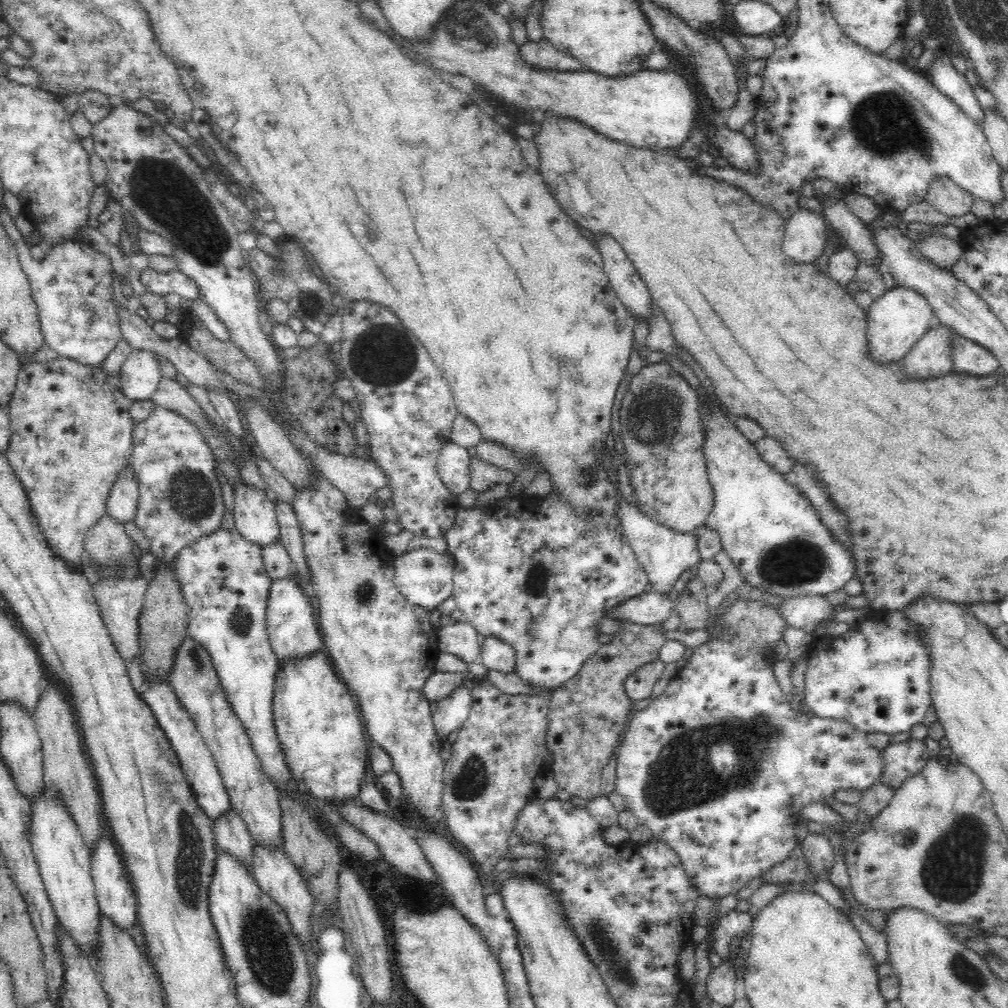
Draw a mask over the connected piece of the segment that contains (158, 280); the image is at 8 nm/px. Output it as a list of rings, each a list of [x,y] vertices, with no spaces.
[[[148,268],[142,272],[140,280],[146,287],[146,291],[153,294],[162,296],[174,294],[183,300],[200,300],[198,286],[179,270],[157,272],[152,268]]]

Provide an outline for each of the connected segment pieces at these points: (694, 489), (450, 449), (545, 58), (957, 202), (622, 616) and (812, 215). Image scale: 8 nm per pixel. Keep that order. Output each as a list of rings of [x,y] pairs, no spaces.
[[[666,362],[659,364],[649,364],[644,366],[638,374],[633,376],[632,382],[629,384],[626,397],[621,401],[622,408],[620,408],[620,436],[624,442],[624,462],[628,468],[628,475],[630,476],[631,485],[633,487],[634,496],[639,504],[640,510],[646,516],[649,516],[657,524],[664,525],[672,530],[678,532],[692,532],[696,528],[705,526],[711,520],[711,512],[714,509],[714,493],[710,479],[708,478],[707,464],[703,455],[703,426],[699,417],[699,396],[692,388],[692,383],[689,383],[682,375],[672,370],[672,367]]]
[[[452,441],[446,443],[437,460],[438,475],[444,485],[454,493],[460,495],[469,489],[470,484],[470,456],[463,446]]]
[[[545,38],[540,42],[528,40],[520,46],[520,55],[526,63],[540,69],[582,71],[582,62],[568,53],[554,48]]]
[[[936,177],[930,181],[925,200],[946,216],[962,216],[972,208],[972,193],[956,185],[948,177]]]
[[[654,591],[644,592],[622,601],[614,610],[609,610],[607,616],[634,624],[662,624],[667,619],[670,604],[671,598]]]
[[[801,207],[785,224],[784,253],[796,264],[816,263],[829,244],[824,216]]]

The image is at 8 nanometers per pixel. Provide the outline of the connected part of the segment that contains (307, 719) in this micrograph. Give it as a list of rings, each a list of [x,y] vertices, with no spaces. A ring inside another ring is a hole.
[[[323,649],[306,658],[294,658],[290,662],[278,660],[272,704],[276,735],[293,778],[322,802],[331,801],[340,804],[354,800],[366,775],[369,743],[364,736],[358,702],[350,692],[349,686],[328,662]]]

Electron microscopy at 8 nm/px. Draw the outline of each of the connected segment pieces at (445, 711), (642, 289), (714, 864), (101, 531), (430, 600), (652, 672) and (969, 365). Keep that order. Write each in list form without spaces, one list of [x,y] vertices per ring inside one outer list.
[[[465,684],[456,686],[446,698],[436,701],[433,726],[440,741],[444,742],[452,732],[464,725],[470,715],[472,703],[470,689]]]
[[[600,234],[596,242],[603,261],[603,270],[620,301],[636,320],[643,317],[648,322],[652,298],[646,283],[629,262],[622,246],[618,246],[618,242],[610,234]]]
[[[738,598],[736,602],[725,602],[724,599],[717,610],[717,614],[719,614],[719,618],[722,620],[722,623],[719,624],[720,629],[715,629],[716,618],[712,617],[710,614],[710,622],[708,622],[708,626],[704,628],[708,631],[710,635],[710,640],[700,646],[697,646],[697,648],[694,648],[686,664],[676,672],[676,675],[674,675],[670,682],[667,684],[665,690],[659,696],[652,699],[649,702],[648,706],[644,708],[644,710],[636,711],[636,714],[634,714],[634,718],[630,720],[630,724],[628,724],[628,730],[626,730],[626,736],[624,736],[624,742],[622,742],[622,746],[618,748],[616,763],[617,782],[615,787],[615,791],[620,794],[620,796],[624,797],[627,810],[636,817],[637,824],[647,826],[650,831],[652,831],[654,839],[665,843],[671,850],[674,850],[674,852],[676,852],[676,855],[678,855],[678,857],[680,857],[681,863],[685,868],[685,873],[689,878],[690,884],[692,884],[692,886],[694,886],[694,888],[702,896],[708,896],[708,898],[712,898],[715,900],[724,896],[728,896],[728,894],[735,894],[737,890],[744,888],[746,884],[750,882],[750,880],[756,877],[760,877],[761,874],[764,874],[764,872],[768,872],[768,870],[770,870],[772,866],[776,866],[776,864],[780,864],[780,862],[784,862],[784,860],[788,858],[788,856],[797,845],[797,839],[793,826],[794,824],[801,822],[799,814],[800,808],[802,808],[802,806],[806,806],[806,804],[810,804],[811,802],[824,803],[824,805],[829,806],[827,802],[830,799],[834,799],[834,792],[840,789],[856,789],[860,791],[866,790],[867,788],[870,788],[870,786],[878,783],[878,778],[882,776],[882,766],[884,766],[881,759],[880,751],[868,745],[867,734],[861,732],[861,730],[854,728],[854,726],[851,726],[848,722],[835,719],[822,719],[813,714],[810,716],[806,716],[802,713],[799,713],[798,715],[795,714],[790,704],[790,697],[780,689],[778,681],[776,681],[776,677],[774,677],[774,671],[772,670],[773,664],[776,660],[772,650],[776,642],[783,638],[784,629],[789,626],[789,624],[782,618],[782,615],[778,612],[776,606],[767,606],[767,604],[764,604],[761,600],[751,600],[750,598],[746,598],[746,600],[739,600]]]
[[[108,514],[102,515],[84,538],[81,572],[92,585],[96,584],[98,575],[89,567],[89,562],[94,561],[98,565],[126,565],[126,578],[137,579],[140,570],[138,563],[133,562],[131,548],[132,539],[124,532],[124,525]]]
[[[415,547],[394,556],[393,565],[395,568],[394,584],[398,587],[400,594],[404,595],[410,603],[427,609],[436,609],[440,602],[453,596],[455,562],[452,554],[448,552],[442,554],[434,549]]]
[[[658,659],[650,664],[644,664],[634,674],[630,674],[624,680],[624,691],[626,691],[626,695],[633,701],[648,698],[652,694],[652,688],[654,688],[654,684],[660,678],[665,666],[666,663]]]
[[[956,333],[951,338],[951,356],[954,371],[984,376],[996,372],[998,360],[987,348]]]

